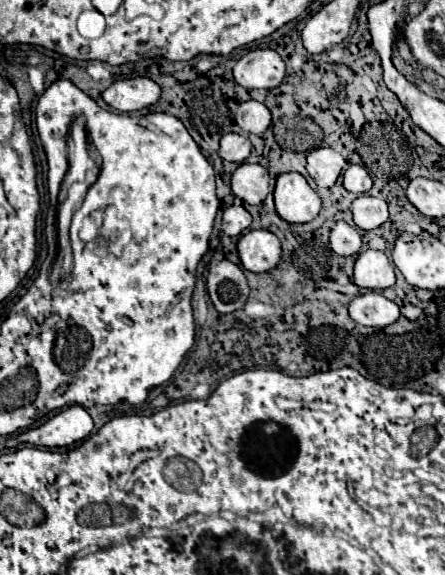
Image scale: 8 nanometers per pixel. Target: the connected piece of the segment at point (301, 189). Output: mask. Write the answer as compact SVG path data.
M283 173L275 185L275 207L287 223L309 223L317 217L321 199L301 173Z

